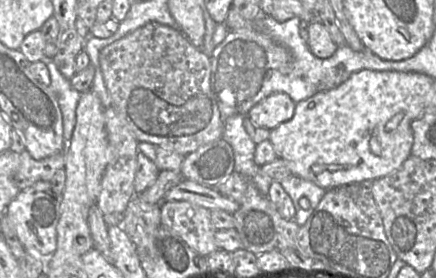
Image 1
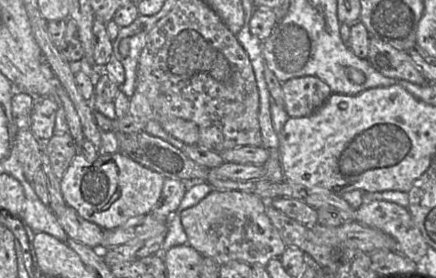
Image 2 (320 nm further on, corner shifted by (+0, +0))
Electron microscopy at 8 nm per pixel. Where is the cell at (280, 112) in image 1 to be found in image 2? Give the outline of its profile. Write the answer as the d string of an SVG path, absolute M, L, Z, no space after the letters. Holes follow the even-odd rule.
M315 76L292 78L282 83L282 105L290 118L304 117L318 109L332 94Z

